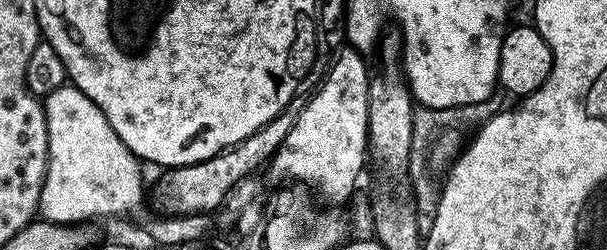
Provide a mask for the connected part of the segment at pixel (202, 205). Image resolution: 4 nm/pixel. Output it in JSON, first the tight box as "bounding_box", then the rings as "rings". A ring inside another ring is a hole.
{"bounding_box":[151,94,306,217],"rings":[[[298,94],[287,102],[287,106],[271,122],[267,122],[255,134],[251,134],[243,142],[239,142],[234,148],[225,148],[219,154],[207,158],[198,164],[188,164],[182,168],[171,168],[162,171],[157,180],[153,192],[151,188],[151,200],[158,208],[162,217],[168,216],[195,216],[198,214],[213,214],[213,211],[224,205],[225,199],[231,194],[231,190],[239,182],[243,182],[248,176],[264,169],[272,161],[279,146],[291,134],[291,126],[299,122],[299,114],[303,114],[303,106],[306,97]]]}

